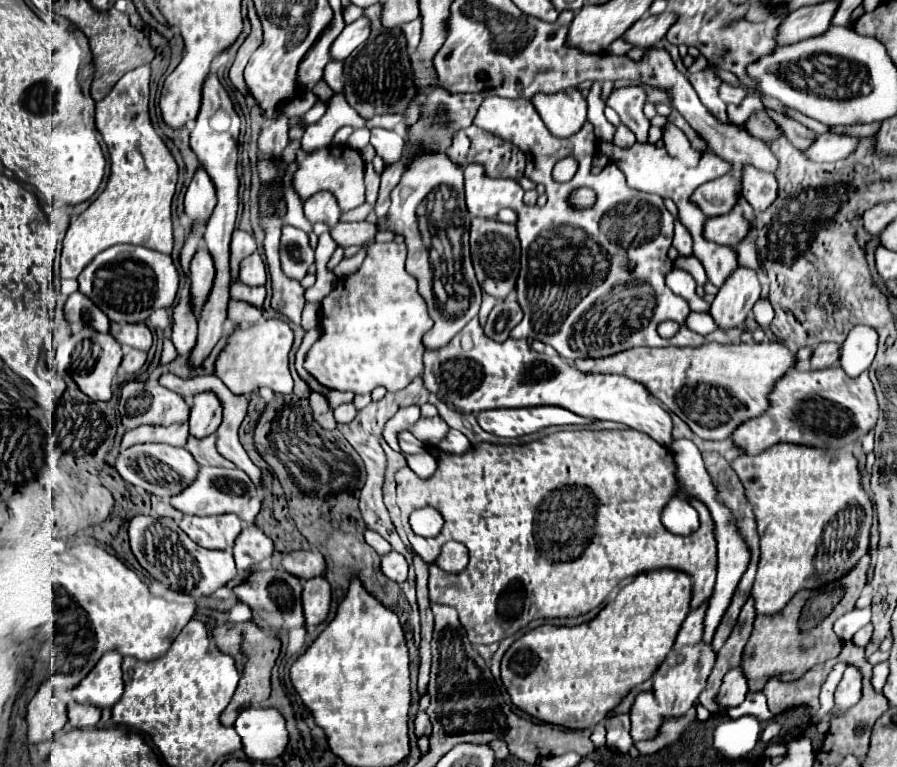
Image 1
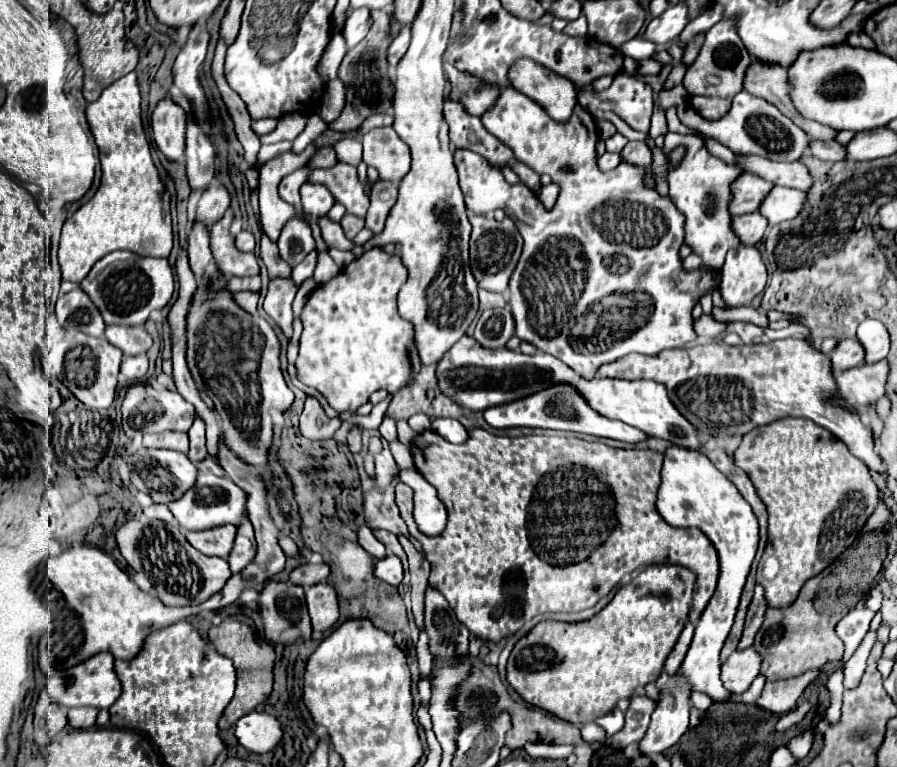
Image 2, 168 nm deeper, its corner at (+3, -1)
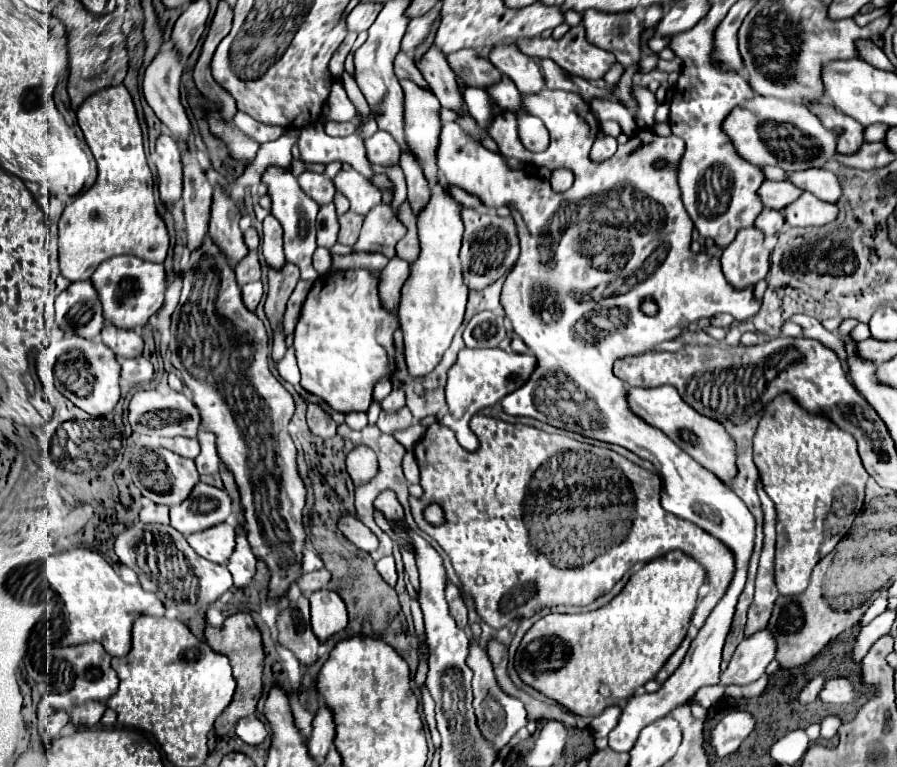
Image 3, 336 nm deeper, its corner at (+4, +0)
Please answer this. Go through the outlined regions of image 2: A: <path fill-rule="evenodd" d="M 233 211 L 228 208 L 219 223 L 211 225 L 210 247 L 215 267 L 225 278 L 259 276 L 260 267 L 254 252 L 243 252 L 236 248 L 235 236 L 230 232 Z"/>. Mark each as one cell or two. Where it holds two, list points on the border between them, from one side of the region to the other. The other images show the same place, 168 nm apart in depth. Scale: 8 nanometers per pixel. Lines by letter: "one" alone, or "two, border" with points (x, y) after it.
A: one

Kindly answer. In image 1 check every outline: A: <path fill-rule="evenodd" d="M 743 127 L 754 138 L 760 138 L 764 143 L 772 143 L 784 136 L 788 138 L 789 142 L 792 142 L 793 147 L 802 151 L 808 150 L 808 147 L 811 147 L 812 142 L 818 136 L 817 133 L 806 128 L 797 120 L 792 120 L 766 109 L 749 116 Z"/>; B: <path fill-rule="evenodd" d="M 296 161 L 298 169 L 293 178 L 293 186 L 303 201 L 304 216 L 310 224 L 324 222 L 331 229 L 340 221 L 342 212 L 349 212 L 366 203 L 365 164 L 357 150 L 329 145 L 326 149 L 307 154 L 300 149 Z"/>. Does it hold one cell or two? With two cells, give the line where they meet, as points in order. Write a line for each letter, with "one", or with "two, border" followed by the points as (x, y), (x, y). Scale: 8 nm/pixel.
A: two, border (766, 110), (766, 113), (780, 127), (783, 135)
B: two, border (303, 201), (312, 193), (322, 189), (328, 190), (336, 200), (341, 212)

